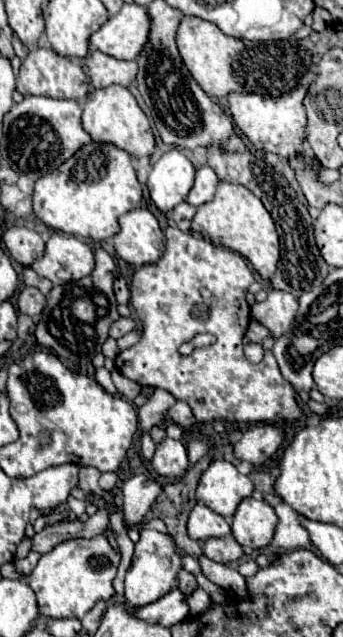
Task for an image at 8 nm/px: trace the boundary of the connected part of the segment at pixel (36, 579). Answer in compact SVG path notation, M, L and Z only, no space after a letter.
M106 535L56 545L50 553L42 555L28 577L28 585L36 593L40 613L54 619L82 619L98 601L112 599L116 595L112 583L118 573L120 557L122 555L112 549Z

